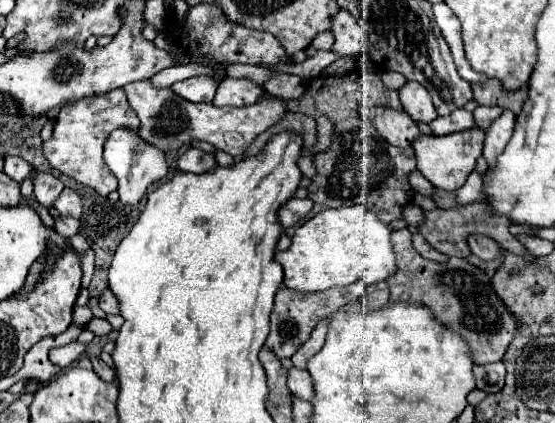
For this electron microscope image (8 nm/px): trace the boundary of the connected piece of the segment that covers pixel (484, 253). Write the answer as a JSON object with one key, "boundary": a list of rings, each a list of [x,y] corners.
{"boundary":[[[471,235],[469,247],[471,247],[471,253],[483,261],[493,261],[493,259],[501,257],[499,245],[491,237],[485,237],[485,235]]]}

